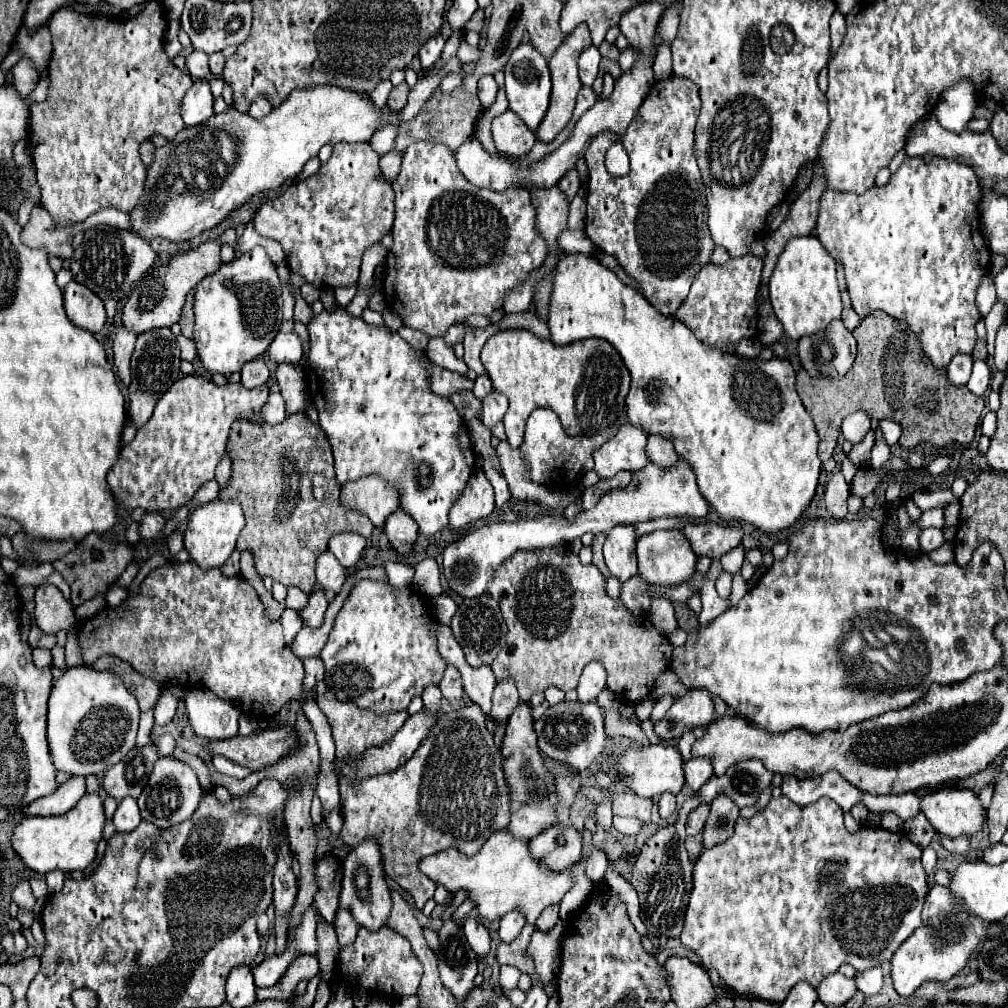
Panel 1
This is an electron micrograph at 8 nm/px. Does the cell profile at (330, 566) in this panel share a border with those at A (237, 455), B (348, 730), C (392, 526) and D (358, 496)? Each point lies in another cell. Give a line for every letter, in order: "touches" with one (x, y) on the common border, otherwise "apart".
A: touches (315, 564)
B: apart
C: apart
D: apart

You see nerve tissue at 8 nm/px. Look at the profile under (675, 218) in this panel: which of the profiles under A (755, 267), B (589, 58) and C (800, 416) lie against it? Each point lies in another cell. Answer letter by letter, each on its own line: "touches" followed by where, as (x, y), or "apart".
A: touches (690, 287)
B: apart
C: touches (652, 305)

